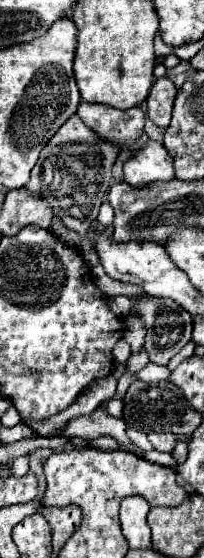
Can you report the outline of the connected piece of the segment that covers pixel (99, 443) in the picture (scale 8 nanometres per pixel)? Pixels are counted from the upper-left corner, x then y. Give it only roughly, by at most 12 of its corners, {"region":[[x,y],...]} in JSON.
{"region":[[111,436],[89,439],[89,446],[101,450],[122,447]]}

